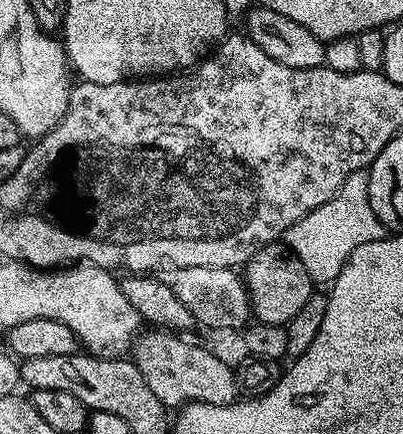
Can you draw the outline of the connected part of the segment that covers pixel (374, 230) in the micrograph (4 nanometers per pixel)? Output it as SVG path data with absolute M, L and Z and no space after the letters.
M362 170L351 174L335 195L323 202L311 214L307 214L295 226L285 231L283 244L292 255L303 262L303 270L313 279L314 285L332 285L334 278L343 270L347 258L363 246L363 242L375 242L387 235L385 223L371 210L369 197L369 173Z

